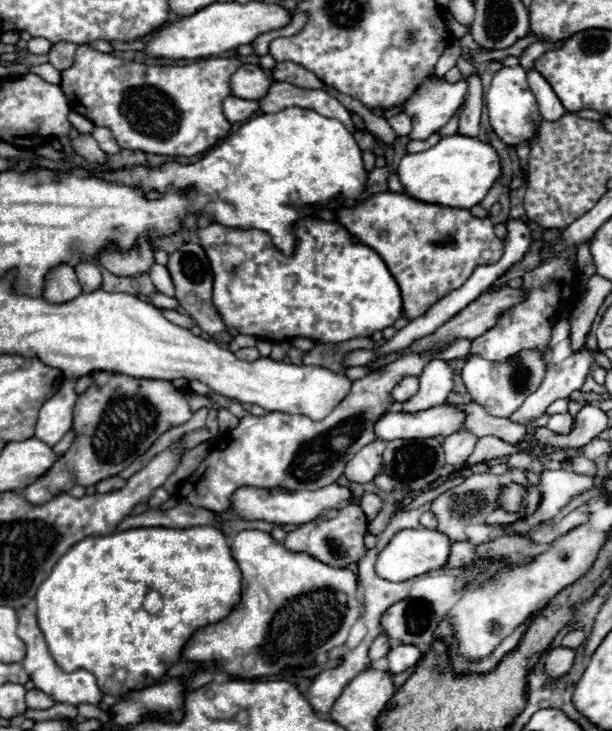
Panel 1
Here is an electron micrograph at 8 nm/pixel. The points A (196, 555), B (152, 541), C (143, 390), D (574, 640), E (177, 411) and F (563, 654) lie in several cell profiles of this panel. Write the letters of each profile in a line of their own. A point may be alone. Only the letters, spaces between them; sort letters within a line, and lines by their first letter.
A B
C E
D
F

